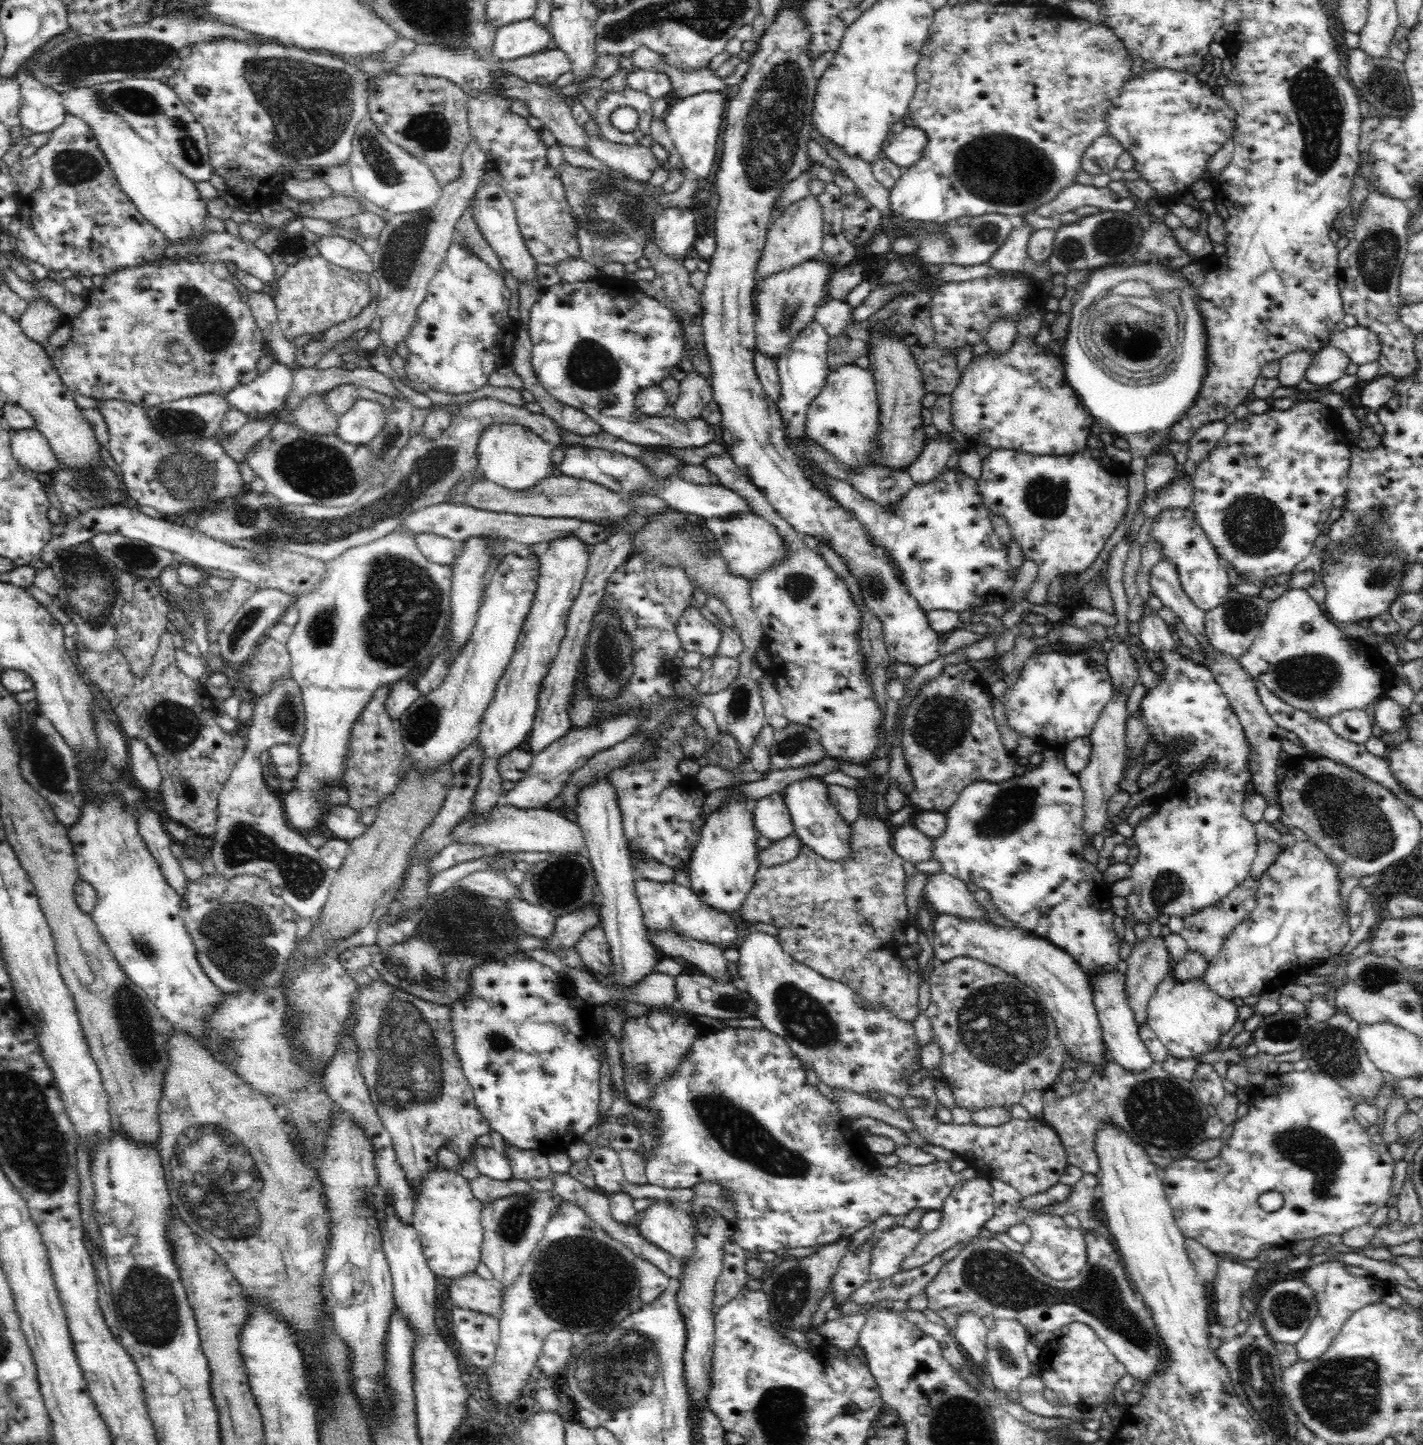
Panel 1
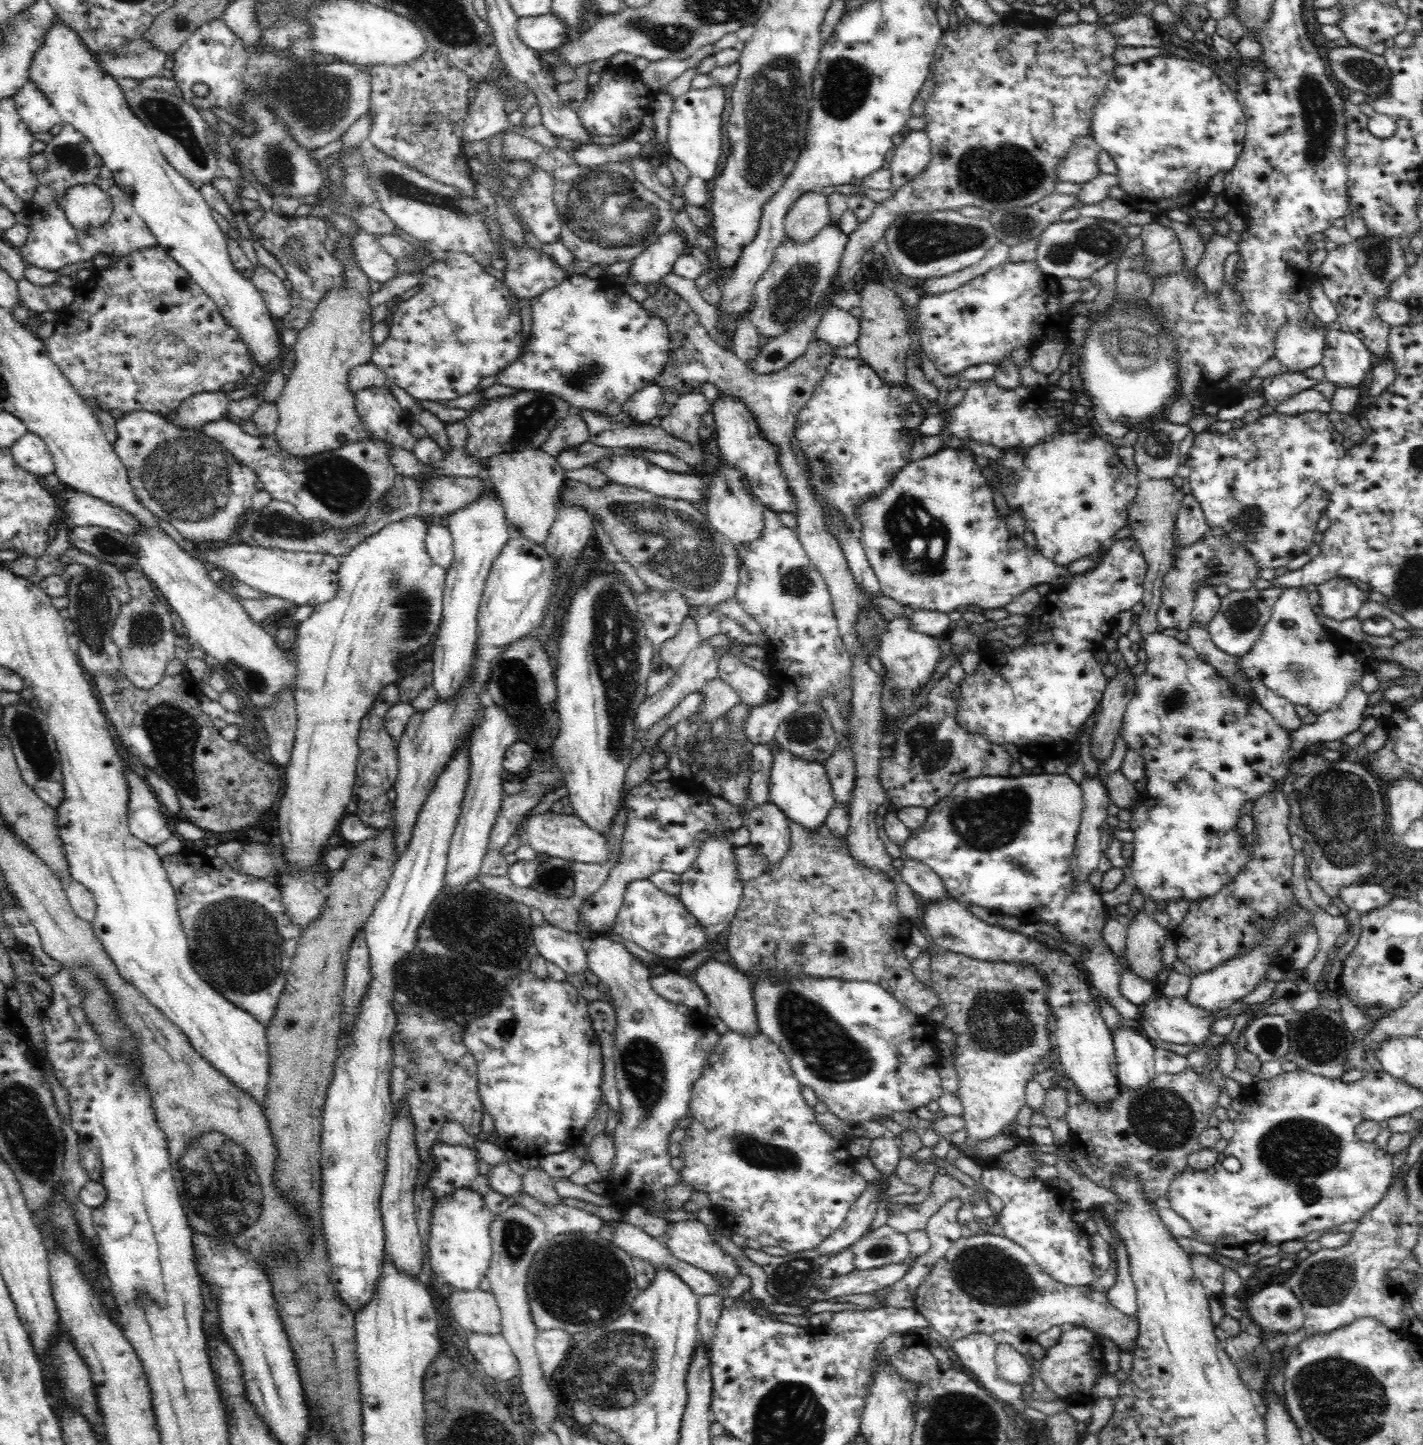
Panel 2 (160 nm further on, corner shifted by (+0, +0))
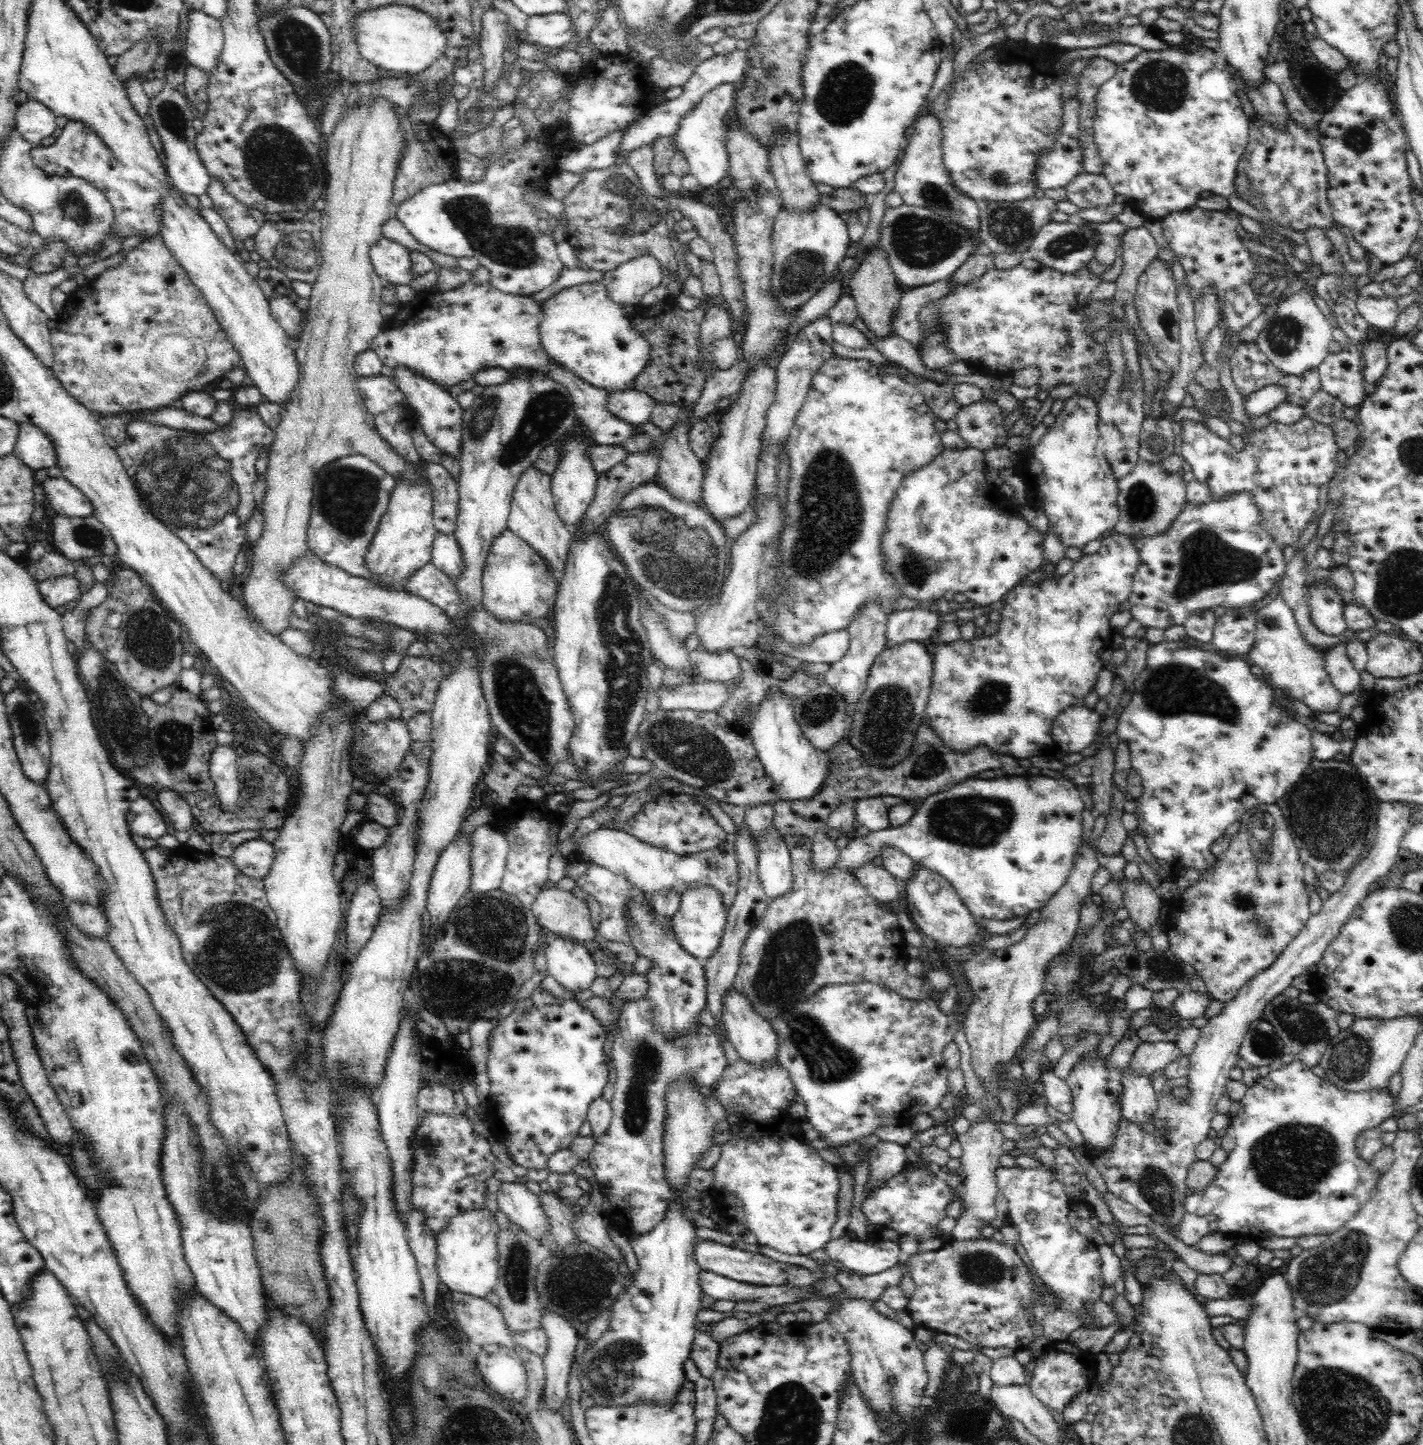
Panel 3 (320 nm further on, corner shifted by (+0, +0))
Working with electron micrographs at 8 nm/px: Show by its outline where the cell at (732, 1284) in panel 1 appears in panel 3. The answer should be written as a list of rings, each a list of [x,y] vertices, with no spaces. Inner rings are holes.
[[[695,1331],[690,1356],[700,1376],[711,1378],[718,1368],[719,1344],[712,1340],[710,1332]]]

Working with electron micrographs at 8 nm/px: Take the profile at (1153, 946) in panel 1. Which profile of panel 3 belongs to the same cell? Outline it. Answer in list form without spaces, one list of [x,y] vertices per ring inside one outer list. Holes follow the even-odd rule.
[[[1139,879],[1127,880],[1123,889],[1123,906],[1136,924],[1138,934],[1150,930],[1159,920],[1161,895],[1159,890]]]

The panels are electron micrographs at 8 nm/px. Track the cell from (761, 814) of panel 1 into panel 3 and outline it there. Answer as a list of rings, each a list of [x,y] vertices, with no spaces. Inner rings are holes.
[[[772,826],[761,836],[757,848],[758,879],[767,900],[788,894],[794,879],[790,853],[786,843],[782,842],[782,836]]]

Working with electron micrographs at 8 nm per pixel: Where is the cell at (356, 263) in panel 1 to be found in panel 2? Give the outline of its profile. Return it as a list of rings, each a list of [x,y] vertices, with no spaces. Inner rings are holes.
[[[360,230],[351,242],[351,248],[351,257],[370,280],[383,283],[398,274],[397,260],[370,233]]]

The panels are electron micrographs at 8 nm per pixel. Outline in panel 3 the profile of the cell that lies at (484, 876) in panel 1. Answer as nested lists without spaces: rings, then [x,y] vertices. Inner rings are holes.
[[[542,888],[531,908],[537,923],[552,937],[570,939],[591,949],[599,948],[595,941],[598,930],[592,926],[589,903],[561,889]]]

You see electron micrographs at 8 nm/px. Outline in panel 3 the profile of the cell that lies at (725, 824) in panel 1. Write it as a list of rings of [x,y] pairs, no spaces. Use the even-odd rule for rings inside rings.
[[[696,887],[681,894],[681,905],[670,920],[673,935],[688,954],[701,961],[711,958],[720,944],[726,924],[726,909],[722,905],[720,893],[712,887]]]

